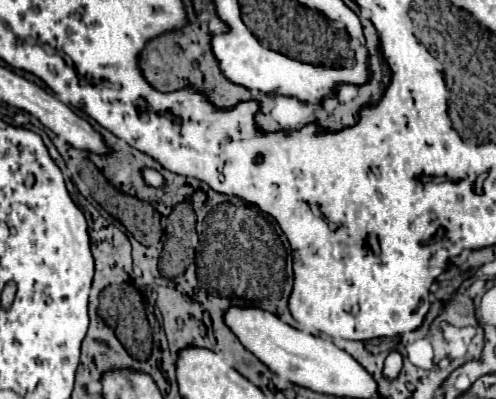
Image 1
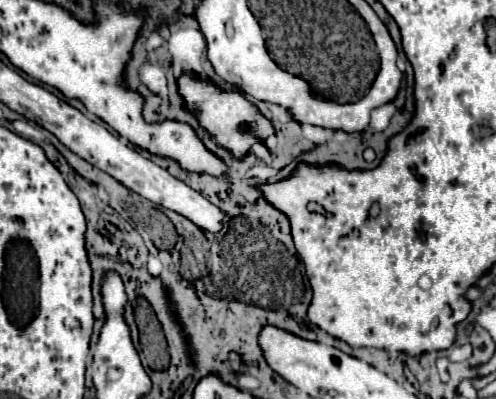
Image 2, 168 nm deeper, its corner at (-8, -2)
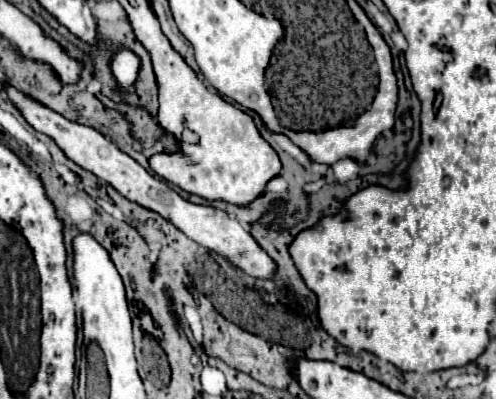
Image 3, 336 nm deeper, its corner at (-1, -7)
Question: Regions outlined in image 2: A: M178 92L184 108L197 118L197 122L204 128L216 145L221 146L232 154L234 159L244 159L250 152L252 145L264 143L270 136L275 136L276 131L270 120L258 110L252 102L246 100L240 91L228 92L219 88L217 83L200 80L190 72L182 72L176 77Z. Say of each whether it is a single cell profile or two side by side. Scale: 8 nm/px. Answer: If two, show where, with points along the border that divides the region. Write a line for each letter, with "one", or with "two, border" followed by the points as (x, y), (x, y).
A: one

